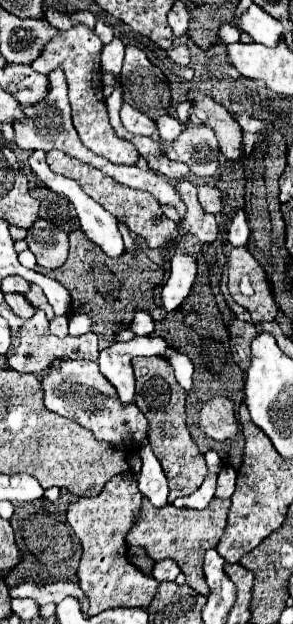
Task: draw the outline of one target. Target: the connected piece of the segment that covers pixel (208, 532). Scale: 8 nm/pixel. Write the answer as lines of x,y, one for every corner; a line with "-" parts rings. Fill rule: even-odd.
212,499
206,509
178,509
174,505
166,505
162,509
150,505
150,501
142,503
142,513
138,517
138,525
130,531
130,537
126,539
128,545
134,547
144,547
148,555
154,561
162,559
174,559
182,573
186,575
186,585
194,587
200,595
210,595
210,589
206,585
204,577
204,553
212,547
218,545
220,537
224,535
226,521
228,521
228,509
230,509
230,499

